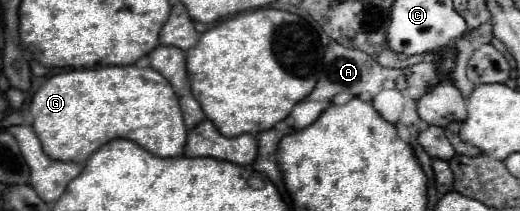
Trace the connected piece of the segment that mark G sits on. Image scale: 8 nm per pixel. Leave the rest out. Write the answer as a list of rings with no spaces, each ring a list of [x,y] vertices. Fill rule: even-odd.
[[[151,67],[69,69],[49,77],[35,91],[29,111],[45,153],[59,161],[85,163],[101,145],[117,137],[135,141],[157,157],[177,157],[183,153],[187,137],[177,95],[169,81]]]

